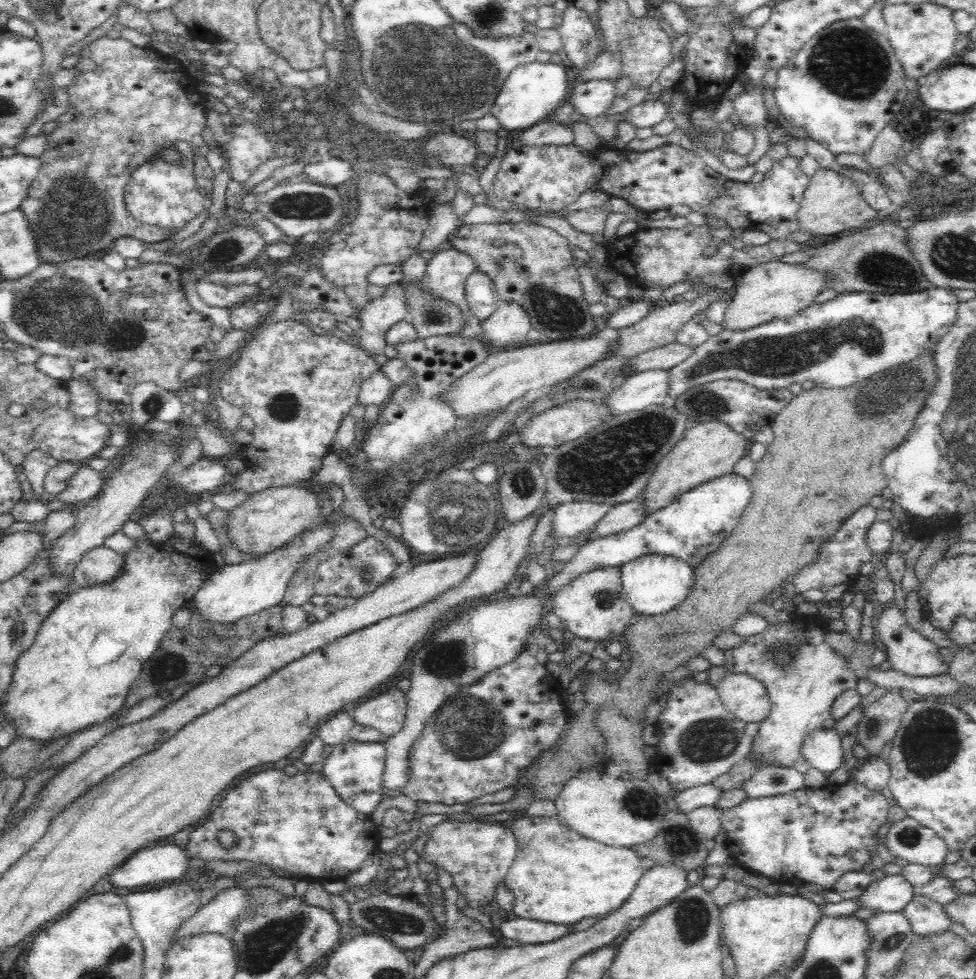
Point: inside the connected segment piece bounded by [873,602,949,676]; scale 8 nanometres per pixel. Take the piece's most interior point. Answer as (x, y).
(909, 652)

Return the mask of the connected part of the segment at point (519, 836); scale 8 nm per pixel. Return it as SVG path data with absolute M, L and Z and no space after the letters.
M522 815L514 818L511 826L516 839L516 857L502 884L512 891L512 910L516 916L557 925L571 925L582 918L603 916L619 906L636 888L645 873L641 859L631 847L614 848L600 842L592 842L576 834L574 829L560 816Z

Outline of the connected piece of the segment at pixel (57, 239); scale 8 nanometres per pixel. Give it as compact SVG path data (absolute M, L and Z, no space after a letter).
M102 37L86 45L81 50L81 58L78 65L75 66L80 70L80 75L74 80L70 86L68 86L68 95L70 95L69 102L72 103L67 116L63 118L63 123L60 127L52 133L52 144L48 144L44 155L40 156L44 166L40 168L40 171L36 175L36 178L30 183L27 197L22 201L19 208L22 209L22 213L26 215L26 219L30 221L30 227L32 231L36 232L37 246L39 246L39 255L43 262L64 262L66 260L72 260L72 258L84 258L92 252L96 252L96 248L112 248L113 242L121 237L130 236L134 237L146 244L152 242L160 242L170 239L177 230L162 230L156 226L144 225L142 222L136 221L132 216L128 215L126 207L124 206L124 188L128 184L130 175L138 166L148 163L151 158L160 152L165 147L174 146L177 142L185 141L192 146L194 151L194 169L196 170L196 182L200 190L204 195L211 198L212 184L214 182L216 172L212 170L207 161L207 154L209 152L210 144L206 144L204 138L202 138L202 131L206 126L206 104L204 102L204 96L199 90L199 82L193 76L192 69L185 69L185 67L178 61L174 60L162 60L147 47L136 47L132 45L128 40L124 38L112 39L108 37Z

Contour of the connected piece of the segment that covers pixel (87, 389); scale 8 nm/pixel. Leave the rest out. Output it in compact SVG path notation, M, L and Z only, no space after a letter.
M78 376L65 382L69 392L69 410L80 418L90 419L101 410L98 408L101 398L99 392L87 379L89 376Z

